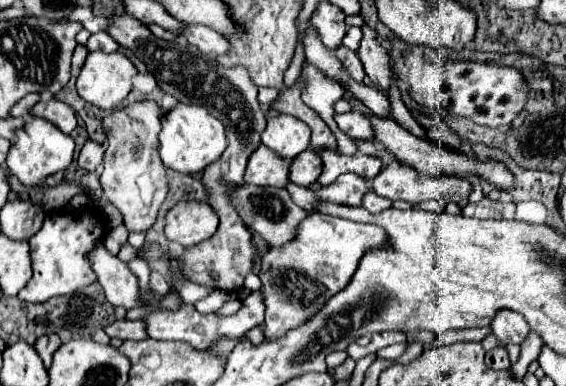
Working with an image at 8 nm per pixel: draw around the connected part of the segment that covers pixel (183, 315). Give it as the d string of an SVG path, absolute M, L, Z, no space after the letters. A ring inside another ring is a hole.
M251 292L245 300L243 300L243 308L233 314L233 316L215 316L215 314L201 314L195 310L195 306L185 304L179 312L153 312L147 316L147 330L149 336L155 340L181 340L191 344L193 348L201 350L201 348L209 348L213 344L213 340L217 340L219 336L241 336L247 330L251 330L257 324L263 324L263 314L265 314L265 304L261 298L261 292Z

